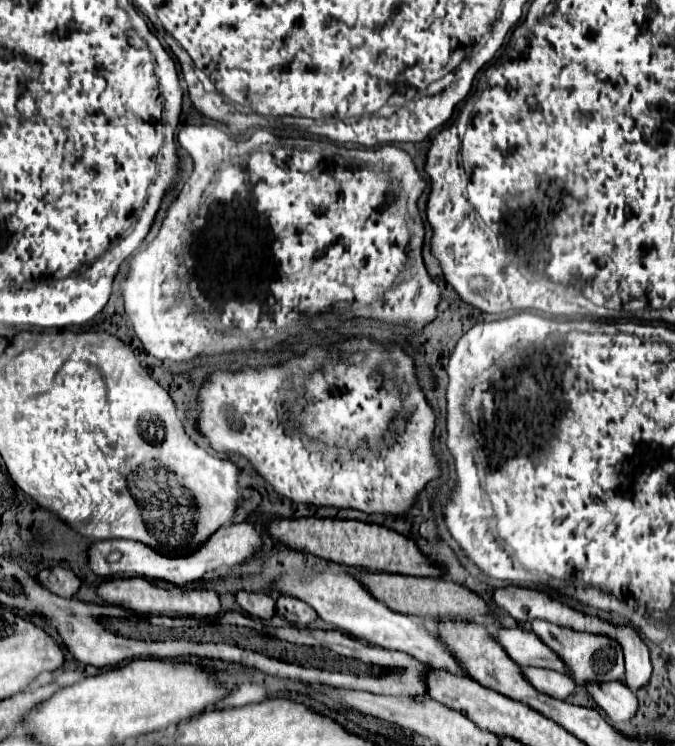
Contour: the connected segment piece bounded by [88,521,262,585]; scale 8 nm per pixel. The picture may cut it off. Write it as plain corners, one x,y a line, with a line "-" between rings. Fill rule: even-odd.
244,521
244,523
236,523
236,525
216,529
194,553
190,553
186,557
162,555
156,549
150,549
148,545
144,545
140,541
110,539
110,541
92,543
92,547
88,551
88,561
90,561
90,569
100,577
110,577
110,575
114,575
114,577
122,575
124,577
124,575
128,575
128,577
146,577
146,579
166,579
166,581
172,581
176,585
184,585
184,583
200,579
208,571
230,569
230,567
250,559
252,553
260,549
260,545
262,545
262,539
260,539
256,527
248,521
-
112,551
120,553
120,559
116,563
106,561
106,557

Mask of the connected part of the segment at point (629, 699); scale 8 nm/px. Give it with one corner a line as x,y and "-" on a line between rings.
588,681
586,689
592,695
592,699
598,703
598,707
606,711
612,723
632,719
638,709
636,695
630,689
626,689
626,685
620,681
608,681
608,683

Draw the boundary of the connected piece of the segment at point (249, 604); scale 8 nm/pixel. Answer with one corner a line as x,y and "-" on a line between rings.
236,591
236,603
254,619
270,621
274,617
274,599
266,593
250,593
250,591

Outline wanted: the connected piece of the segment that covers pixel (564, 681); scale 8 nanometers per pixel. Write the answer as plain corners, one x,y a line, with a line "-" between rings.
524,667
522,673
526,675
526,679
540,691
546,693
550,697
556,699
568,699
570,695
574,695
578,691
578,687
574,685
574,681
570,677
564,677
558,671
552,669
538,669
538,667

